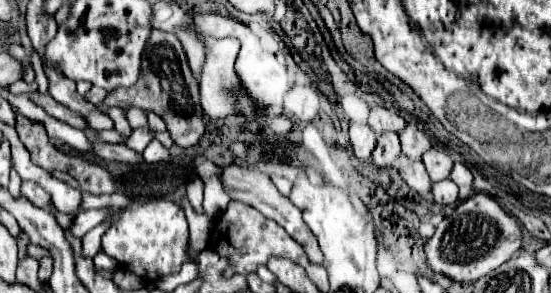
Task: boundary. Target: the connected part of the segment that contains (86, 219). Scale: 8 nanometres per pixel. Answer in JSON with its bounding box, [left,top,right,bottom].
[71,210,107,238]

